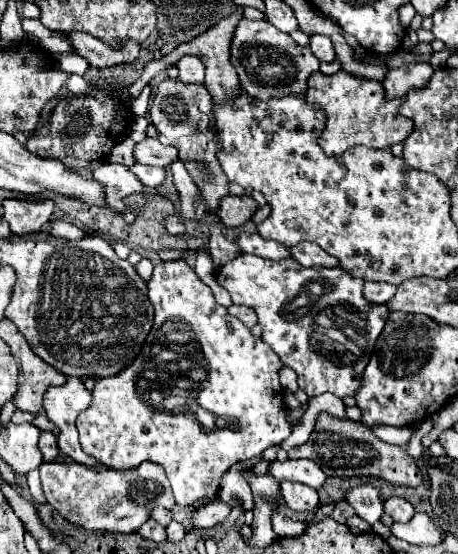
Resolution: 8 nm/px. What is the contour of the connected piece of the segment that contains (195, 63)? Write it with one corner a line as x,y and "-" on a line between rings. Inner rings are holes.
183,56
179,62
177,62
177,68
179,68
179,80
183,82
197,82
201,84
203,82
203,74
205,74
205,66
203,62
197,58
197,56

